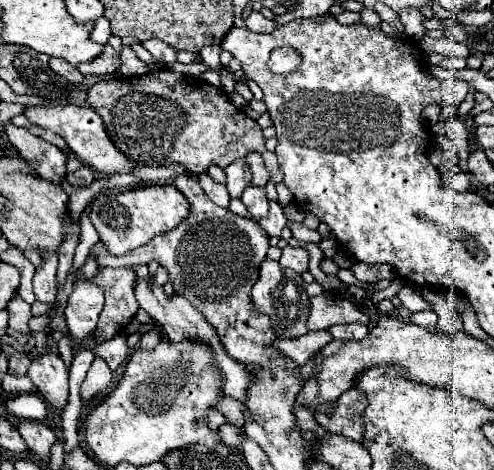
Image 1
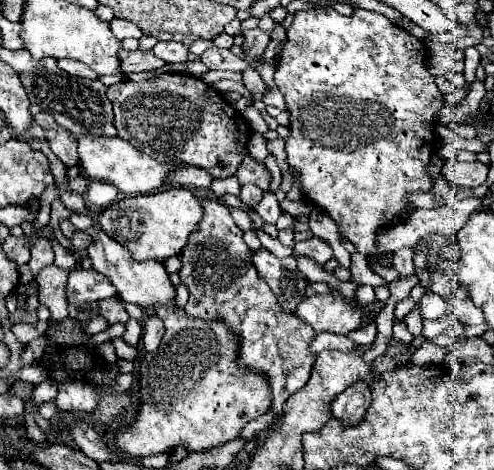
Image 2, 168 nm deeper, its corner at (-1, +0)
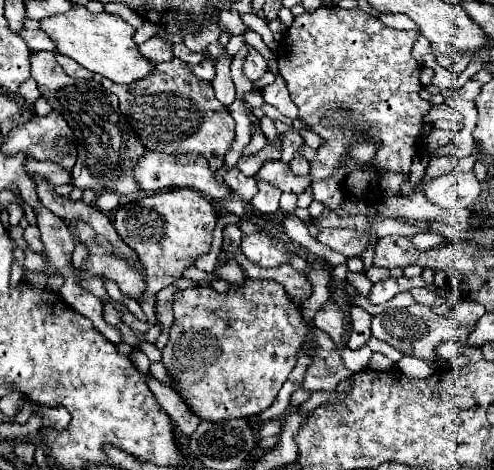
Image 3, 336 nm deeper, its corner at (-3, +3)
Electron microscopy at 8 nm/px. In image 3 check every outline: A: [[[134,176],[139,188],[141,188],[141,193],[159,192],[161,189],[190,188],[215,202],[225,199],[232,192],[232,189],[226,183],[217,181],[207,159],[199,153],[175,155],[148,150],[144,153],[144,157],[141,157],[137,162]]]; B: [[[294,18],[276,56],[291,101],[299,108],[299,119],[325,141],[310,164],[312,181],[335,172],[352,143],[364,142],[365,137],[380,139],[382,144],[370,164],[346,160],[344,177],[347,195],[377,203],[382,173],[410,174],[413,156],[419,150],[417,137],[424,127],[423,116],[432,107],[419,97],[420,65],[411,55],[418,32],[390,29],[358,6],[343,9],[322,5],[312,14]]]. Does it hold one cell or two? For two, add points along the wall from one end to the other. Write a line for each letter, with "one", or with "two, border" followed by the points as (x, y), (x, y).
A: one
B: one

